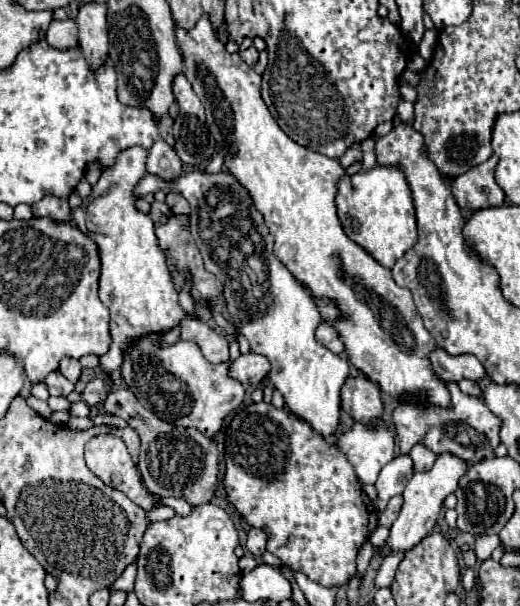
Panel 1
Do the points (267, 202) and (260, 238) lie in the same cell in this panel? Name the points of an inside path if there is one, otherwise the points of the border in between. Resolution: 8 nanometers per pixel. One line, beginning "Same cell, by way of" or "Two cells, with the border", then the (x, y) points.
Two cells, with the border (236, 178), (239, 184), (249, 191), (255, 208), (263, 215), (264, 223), (274, 238), (273, 252), (277, 260), (287, 268)

